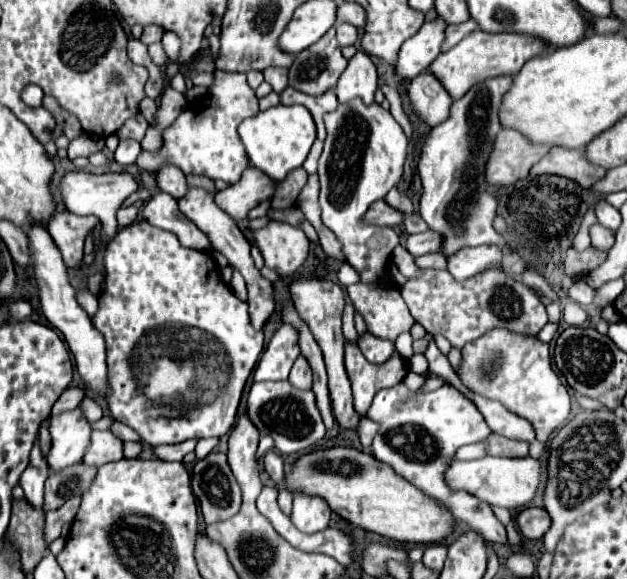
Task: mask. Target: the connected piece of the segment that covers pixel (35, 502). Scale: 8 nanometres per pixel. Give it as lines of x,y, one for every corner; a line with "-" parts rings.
35,443
33,451
31,451
31,461
29,461
29,465
27,465
27,469
23,471
21,481
19,481
19,485
21,485
23,491
25,491
25,501
27,501
31,507
35,507
35,509
41,509
41,505
43,505
43,485
45,485
47,475
49,475
47,461
45,461
45,457
41,455
39,445

